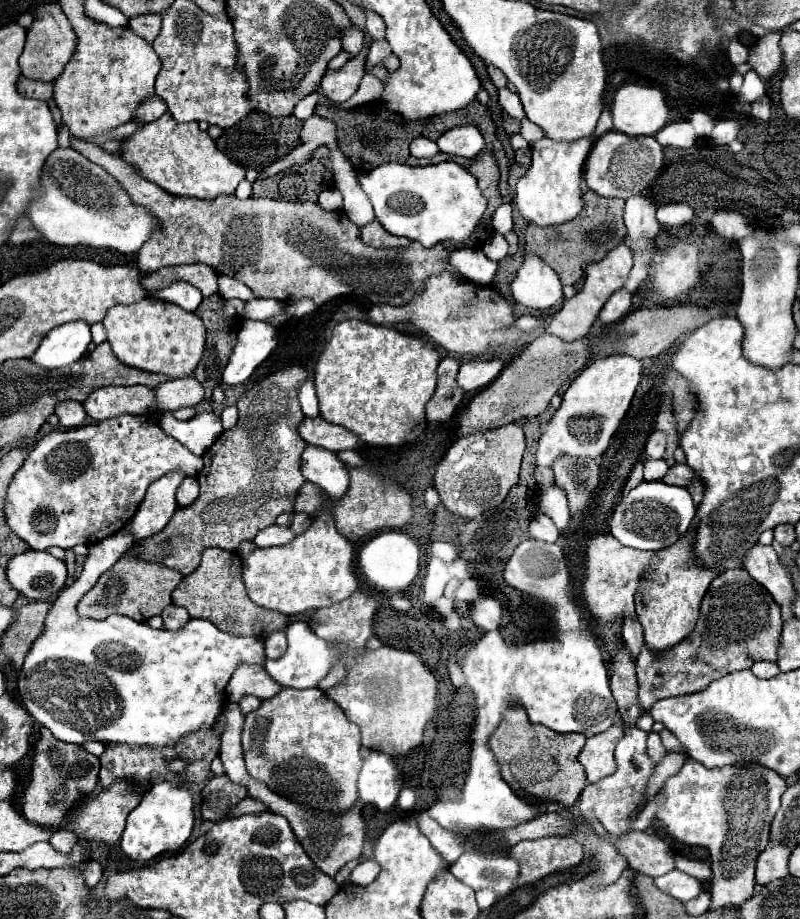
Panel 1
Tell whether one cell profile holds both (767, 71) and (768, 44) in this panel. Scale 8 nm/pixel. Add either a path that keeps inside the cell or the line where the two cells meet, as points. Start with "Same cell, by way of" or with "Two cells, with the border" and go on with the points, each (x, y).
Same cell, by way of (764, 58)

